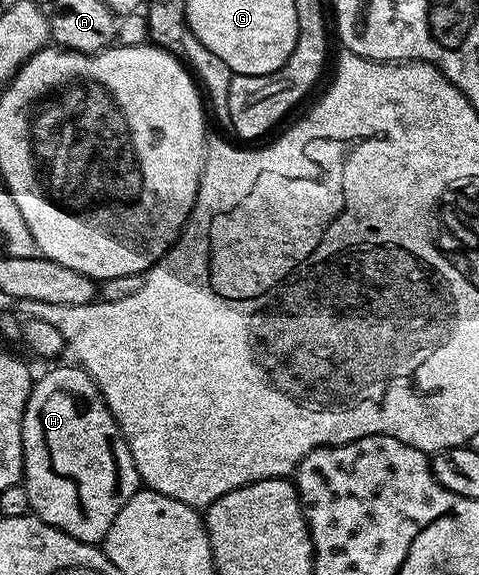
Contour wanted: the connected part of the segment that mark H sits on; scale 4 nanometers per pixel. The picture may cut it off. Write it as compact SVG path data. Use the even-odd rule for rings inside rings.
M77 364L62 365L59 369L50 369L42 378L33 382L30 390L30 398L24 411L24 423L22 424L22 471L24 474L24 484L28 491L28 503L30 504L30 513L39 517L44 523L64 531L72 539L83 541L86 545L98 545L108 535L108 527L112 527L112 519L120 515L120 507L132 499L132 495L137 493L140 488L140 478L136 471L136 463L130 454L128 443L122 438L122 433L118 429L114 416L110 413L110 408L104 403L102 392L95 385L94 380L90 378L89 373Z

